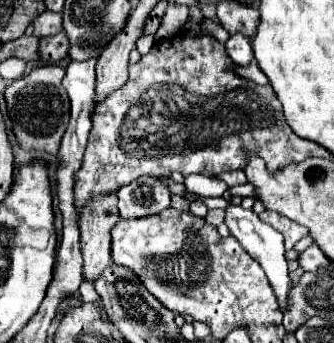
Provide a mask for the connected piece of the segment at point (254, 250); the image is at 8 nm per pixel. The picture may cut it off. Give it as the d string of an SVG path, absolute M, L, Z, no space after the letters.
M226 206L226 216L224 216L224 224L228 226L230 234L242 244L242 248L254 258L260 262L260 266L264 268L276 296L278 296L278 302L280 302L280 308L286 310L286 302L288 302L288 292L292 288L290 284L290 278L288 278L288 262L284 258L284 236L280 232L276 232L270 224L262 222L258 218L258 214L254 210L244 210L242 206Z

